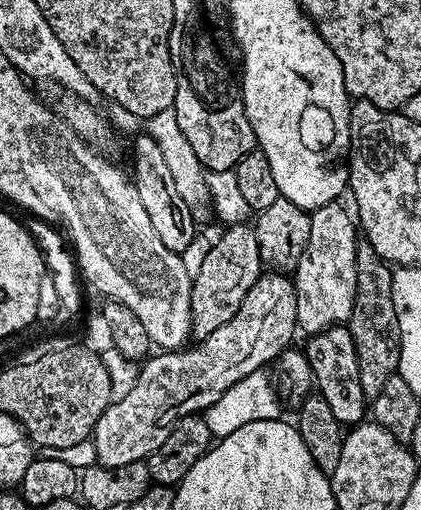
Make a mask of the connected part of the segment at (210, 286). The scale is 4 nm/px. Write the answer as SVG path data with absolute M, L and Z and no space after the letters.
M246 222L232 223L227 231L207 252L199 263L199 268L194 268L191 280L191 334L196 340L209 337L216 329L221 329L225 321L241 309L241 301L249 294L249 289L264 274L265 264L255 236L254 226Z

